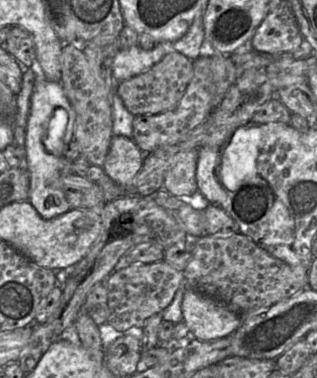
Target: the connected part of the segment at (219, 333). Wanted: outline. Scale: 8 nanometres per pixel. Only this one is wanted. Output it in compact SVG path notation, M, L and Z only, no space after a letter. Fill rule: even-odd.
M190 287L184 293L181 308L190 337L202 341L231 336L242 322L241 314L233 308Z

